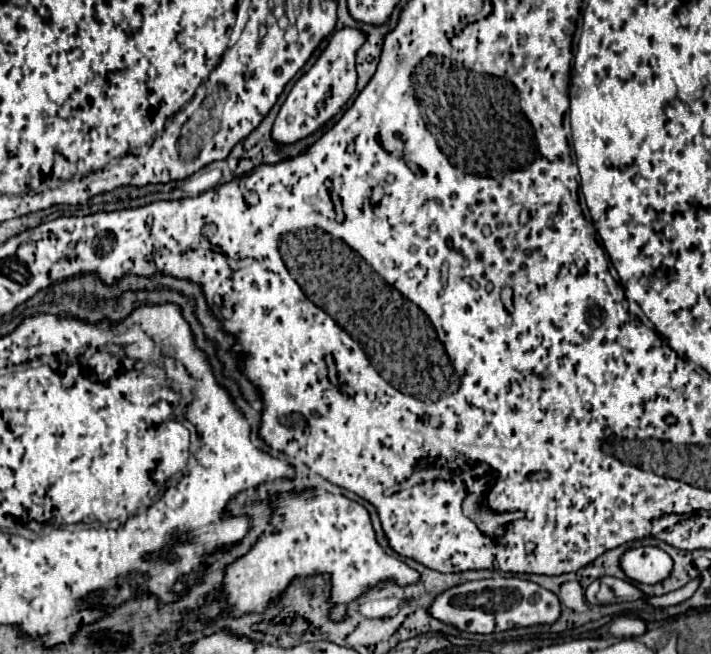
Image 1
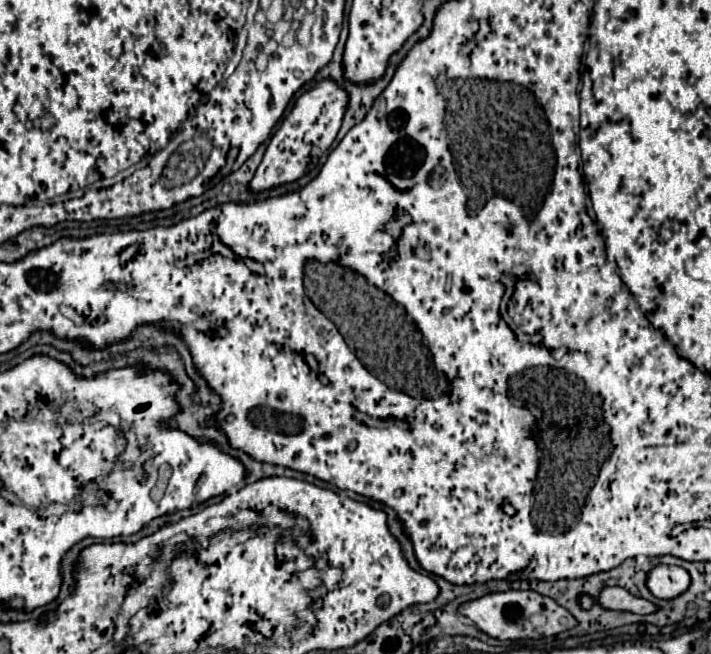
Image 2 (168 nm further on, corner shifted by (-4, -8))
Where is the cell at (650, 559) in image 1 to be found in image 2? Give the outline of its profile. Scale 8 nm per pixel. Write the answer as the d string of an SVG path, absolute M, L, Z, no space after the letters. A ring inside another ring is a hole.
M659 564L647 572L647 588L655 598L671 600L687 590L691 578L685 568L679 566L665 566Z

